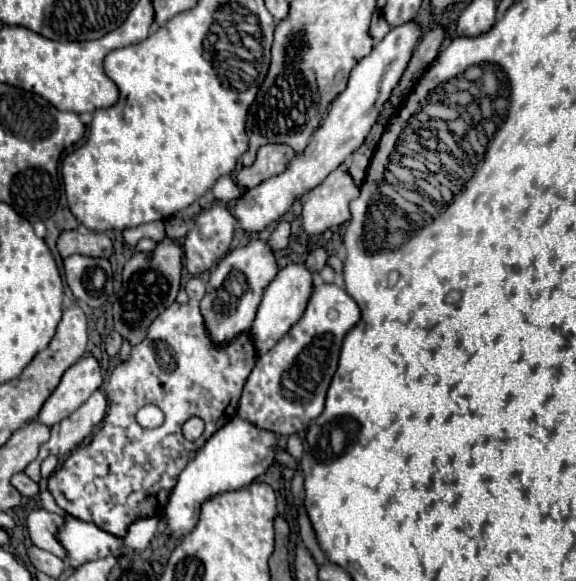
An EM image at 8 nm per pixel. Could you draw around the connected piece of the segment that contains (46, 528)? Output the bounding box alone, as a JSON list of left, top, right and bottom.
[27,508,67,560]

